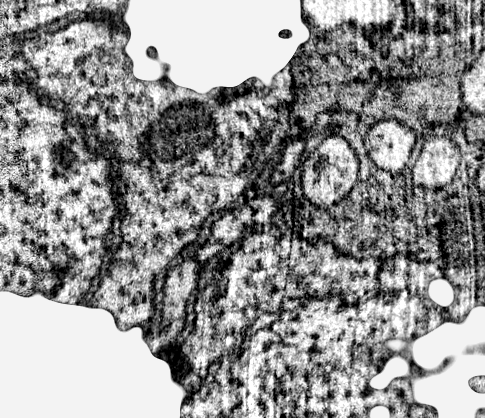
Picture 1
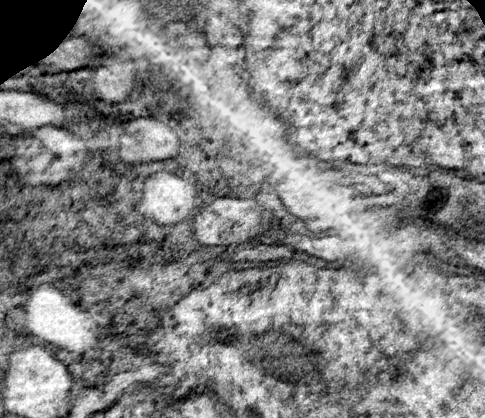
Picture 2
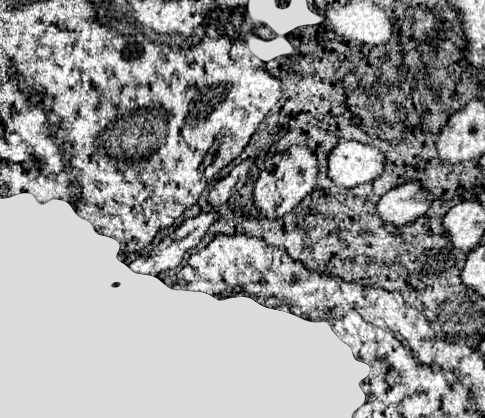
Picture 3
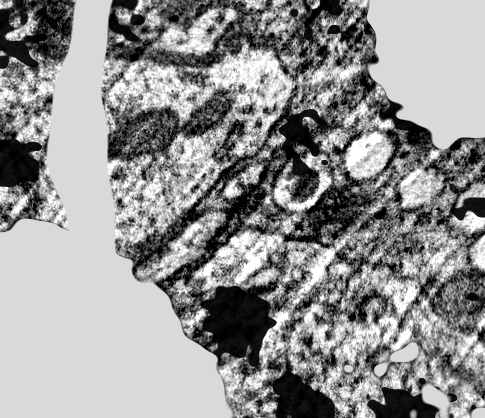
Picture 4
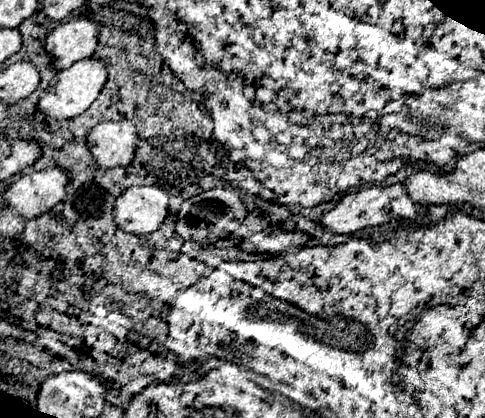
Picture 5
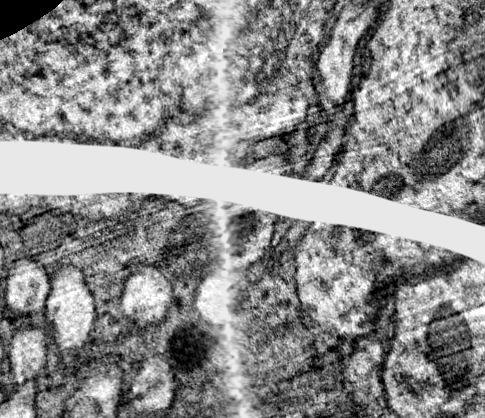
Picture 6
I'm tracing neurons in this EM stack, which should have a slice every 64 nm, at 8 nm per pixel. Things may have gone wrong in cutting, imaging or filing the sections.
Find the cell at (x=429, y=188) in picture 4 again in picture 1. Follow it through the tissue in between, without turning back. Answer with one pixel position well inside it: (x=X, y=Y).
(x=436, y=166)

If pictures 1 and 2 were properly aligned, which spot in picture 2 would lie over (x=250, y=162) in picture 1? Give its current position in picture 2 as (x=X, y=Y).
(x=264, y=274)

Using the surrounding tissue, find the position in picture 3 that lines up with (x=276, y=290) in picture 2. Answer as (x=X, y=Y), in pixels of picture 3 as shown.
(x=200, y=165)

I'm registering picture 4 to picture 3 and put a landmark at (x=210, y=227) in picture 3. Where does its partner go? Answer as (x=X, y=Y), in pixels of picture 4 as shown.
(x=236, y=217)

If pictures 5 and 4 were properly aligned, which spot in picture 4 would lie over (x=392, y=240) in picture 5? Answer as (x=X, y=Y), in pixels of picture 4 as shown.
(x=134, y=244)

